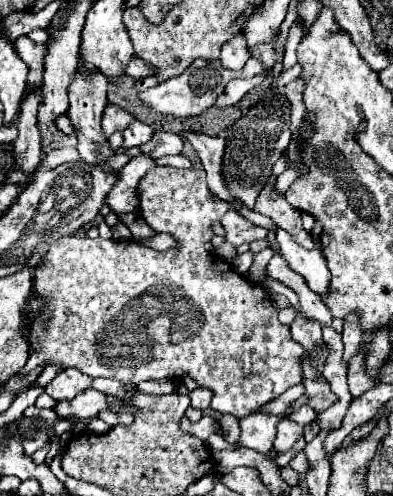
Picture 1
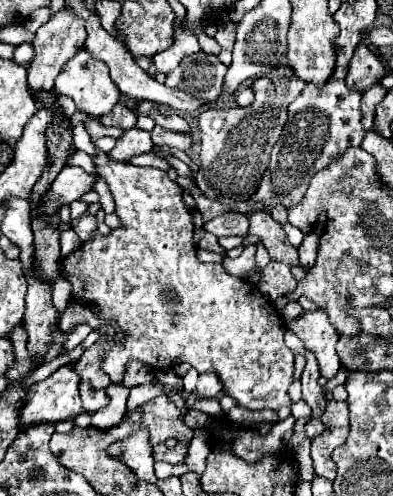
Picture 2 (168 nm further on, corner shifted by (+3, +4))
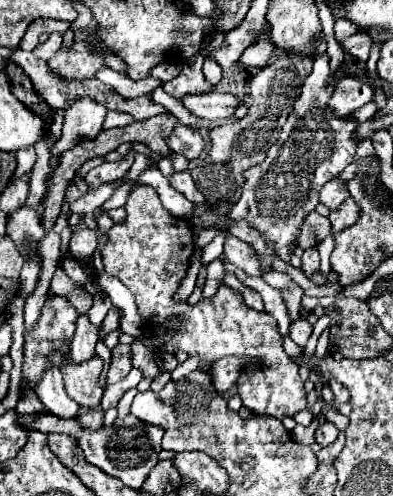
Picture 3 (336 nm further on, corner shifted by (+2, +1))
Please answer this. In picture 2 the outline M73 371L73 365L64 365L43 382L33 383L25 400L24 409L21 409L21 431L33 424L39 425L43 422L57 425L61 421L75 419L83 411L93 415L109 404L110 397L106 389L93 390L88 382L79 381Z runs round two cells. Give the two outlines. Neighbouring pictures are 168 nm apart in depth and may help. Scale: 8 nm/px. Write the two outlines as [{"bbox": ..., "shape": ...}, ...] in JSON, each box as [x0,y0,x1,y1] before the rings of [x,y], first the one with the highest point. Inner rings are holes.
[{"bbox":[20,365,83,431],"shape":[[[64,365],[55,370],[43,382],[33,383],[25,400],[24,409],[21,409],[20,425],[21,431],[33,424],[49,422],[56,424],[61,421],[75,419],[83,412],[83,405],[79,393],[79,379],[73,374],[73,365]]]},{"bbox":[79,381,110,415],"shape":[[[79,381],[79,393],[82,400],[83,411],[91,415],[105,408],[110,401],[106,389],[93,390],[88,382]]]}]

